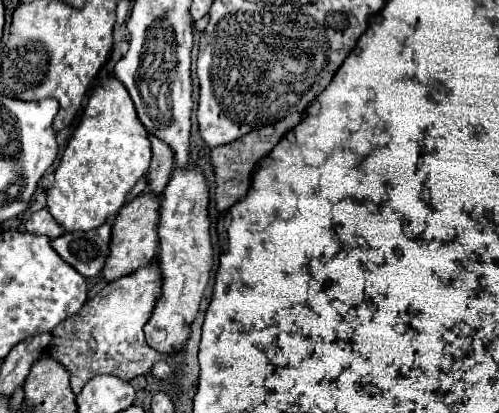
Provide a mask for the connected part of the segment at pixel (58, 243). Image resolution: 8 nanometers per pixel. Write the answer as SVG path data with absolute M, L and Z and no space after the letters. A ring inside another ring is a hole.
M103 224L89 232L65 232L63 236L51 240L53 250L85 278L101 274L101 266L109 254L111 226Z

